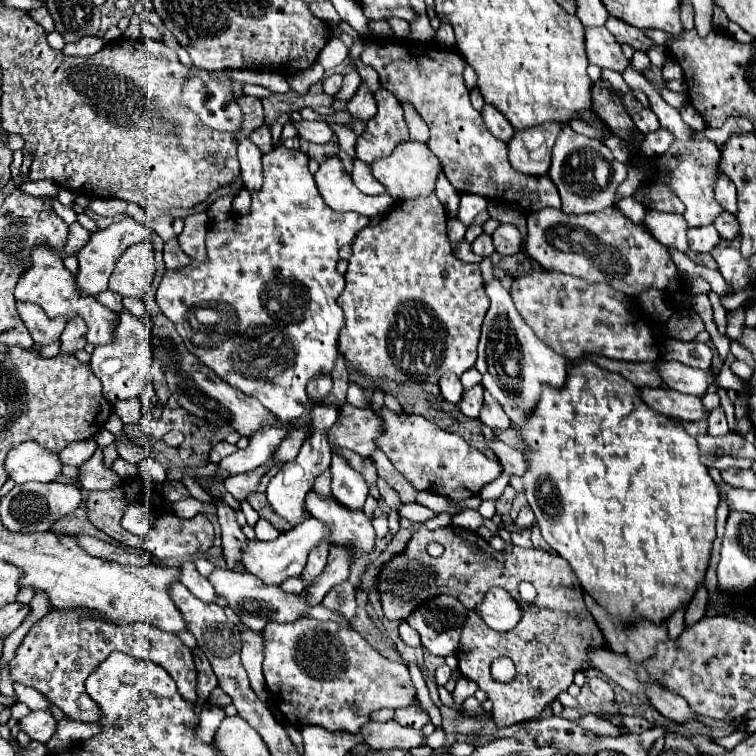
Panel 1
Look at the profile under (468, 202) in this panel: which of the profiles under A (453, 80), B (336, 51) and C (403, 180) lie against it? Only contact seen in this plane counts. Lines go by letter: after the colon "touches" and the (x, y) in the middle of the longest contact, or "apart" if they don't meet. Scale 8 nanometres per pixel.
A: touches (475, 194)
B: apart
C: apart

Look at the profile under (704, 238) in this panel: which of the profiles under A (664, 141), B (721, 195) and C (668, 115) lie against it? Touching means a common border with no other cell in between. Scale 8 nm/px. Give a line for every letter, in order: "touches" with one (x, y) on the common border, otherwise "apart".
A: apart
B: apart
C: touches (701, 226)

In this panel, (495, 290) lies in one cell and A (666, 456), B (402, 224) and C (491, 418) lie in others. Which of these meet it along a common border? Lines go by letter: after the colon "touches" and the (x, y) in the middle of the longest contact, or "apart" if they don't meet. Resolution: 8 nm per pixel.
A: touches (540, 396)
B: touches (482, 324)
C: touches (500, 407)

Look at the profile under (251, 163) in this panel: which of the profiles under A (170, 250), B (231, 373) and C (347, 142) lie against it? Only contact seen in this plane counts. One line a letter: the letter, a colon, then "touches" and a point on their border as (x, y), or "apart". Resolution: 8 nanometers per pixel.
A: apart
B: touches (262, 173)
C: apart

